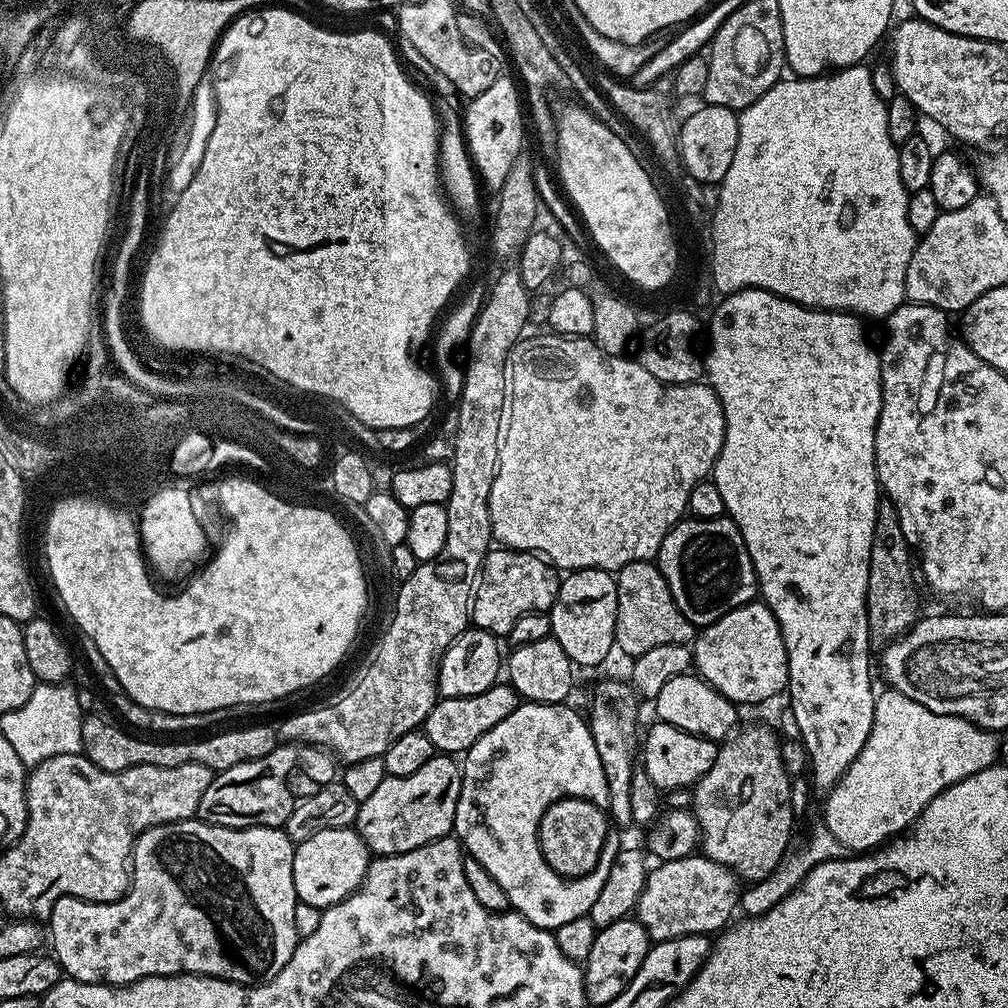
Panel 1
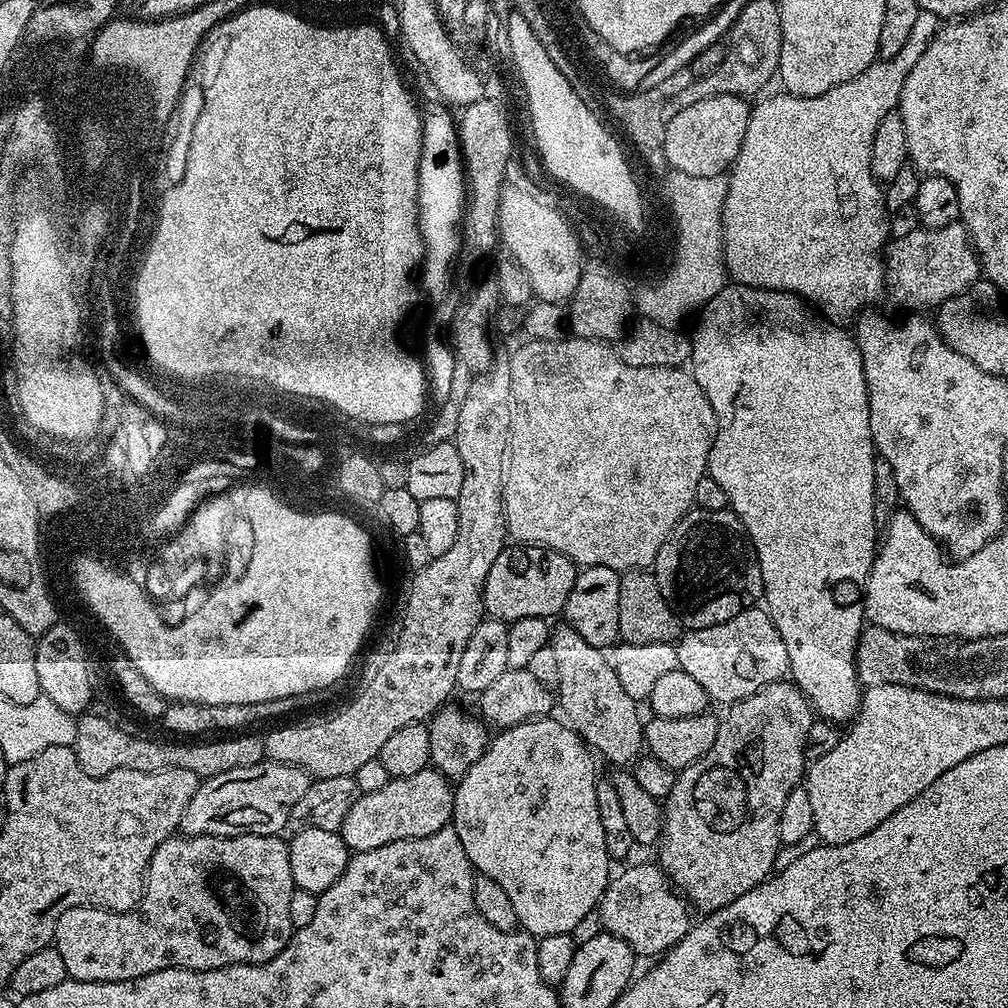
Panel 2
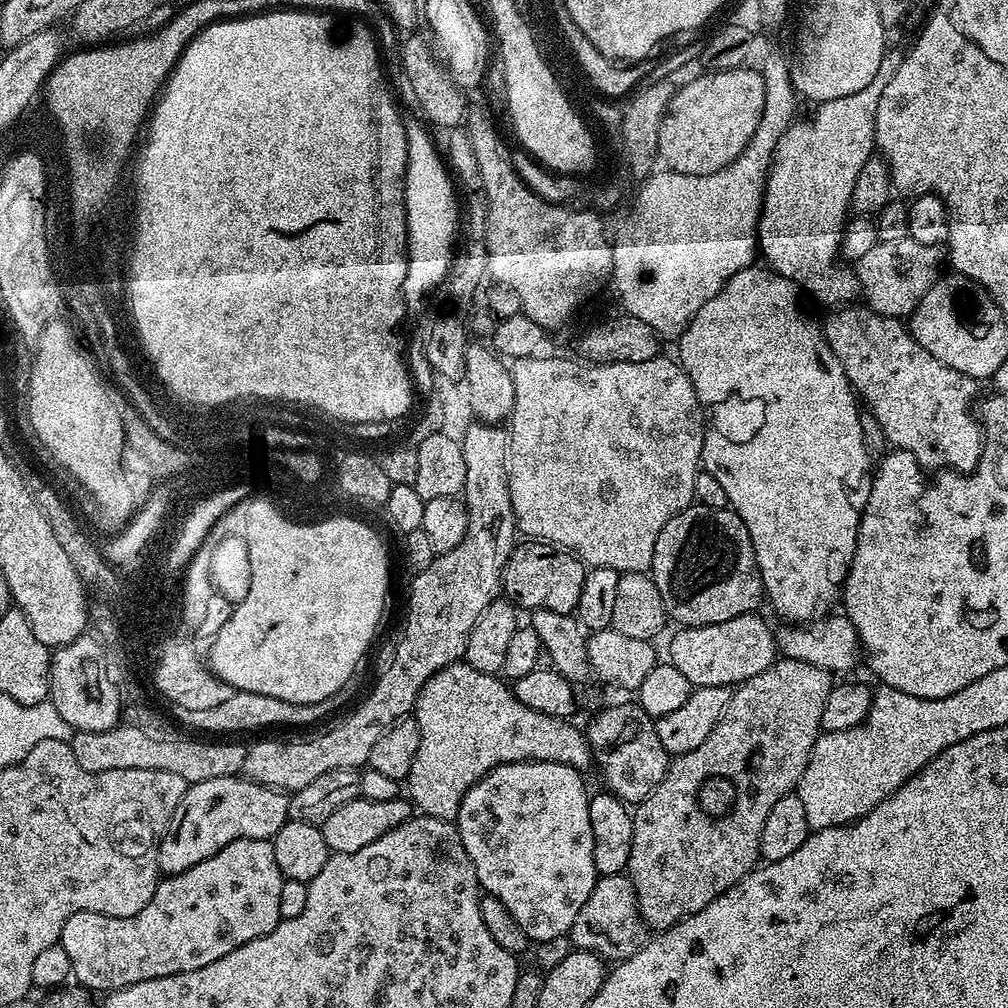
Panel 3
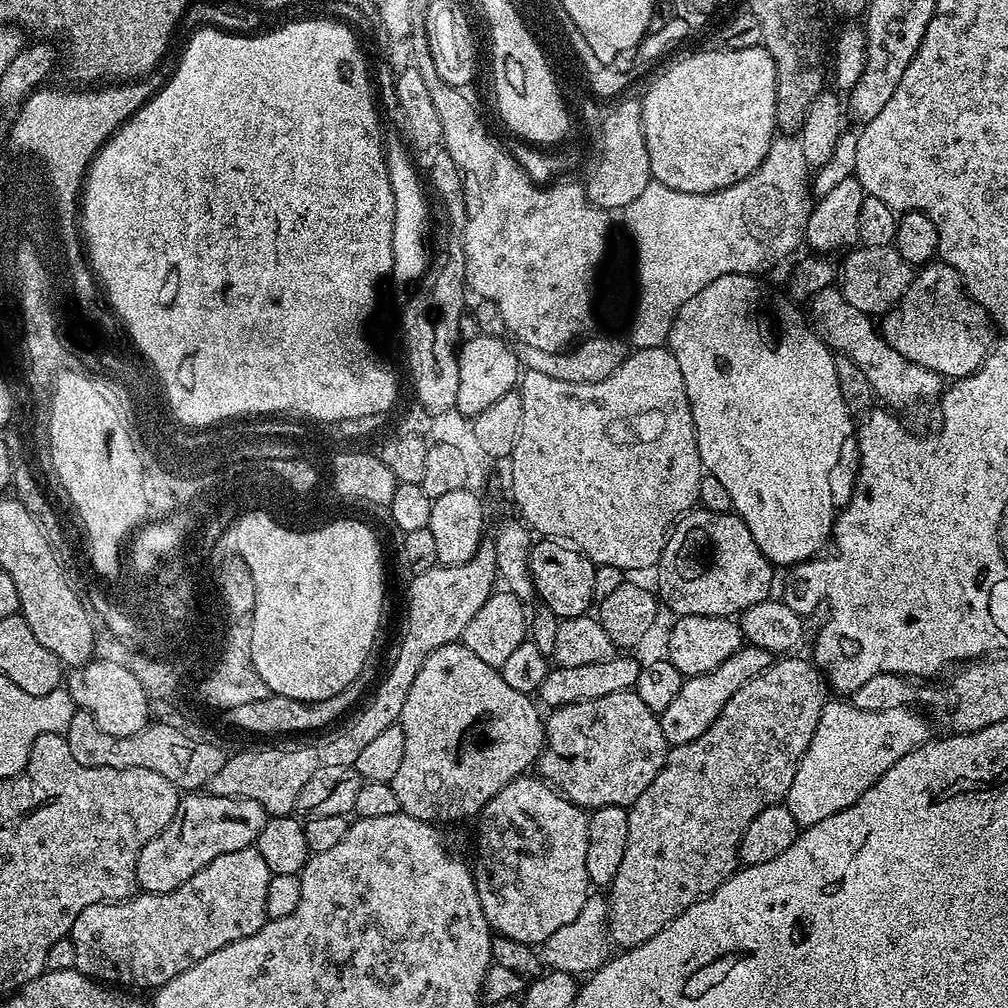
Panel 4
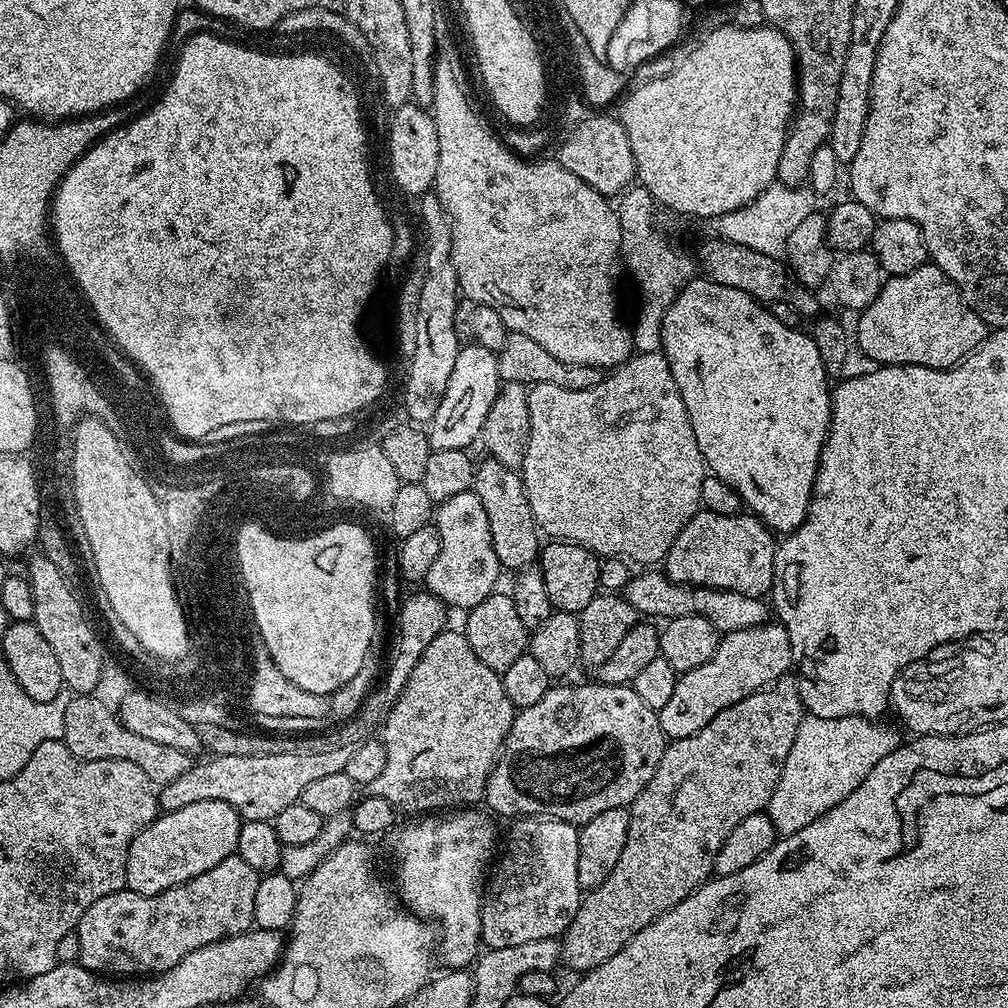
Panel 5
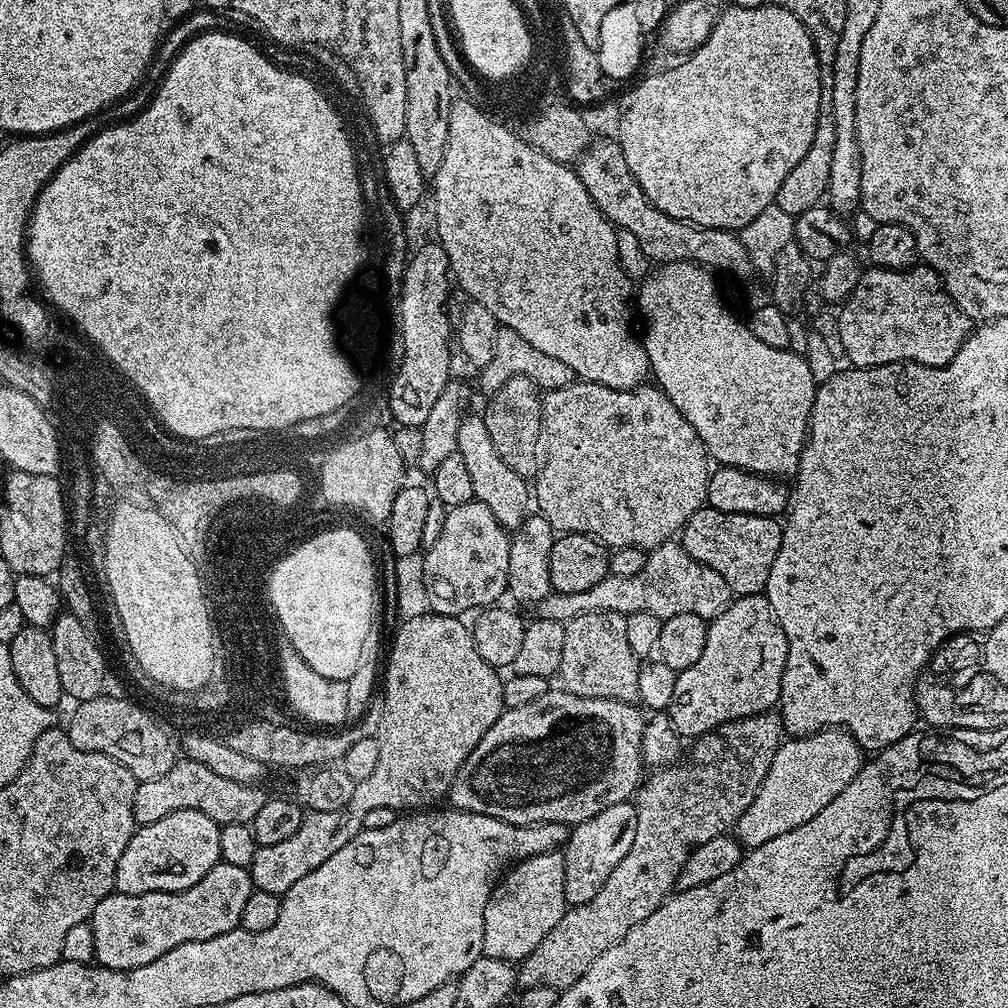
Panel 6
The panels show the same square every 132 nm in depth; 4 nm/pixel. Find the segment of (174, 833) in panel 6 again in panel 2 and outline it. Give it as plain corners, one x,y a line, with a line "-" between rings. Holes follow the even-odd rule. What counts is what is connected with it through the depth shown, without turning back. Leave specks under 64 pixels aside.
270,759
201,779
194,798
190,798
182,814
179,831
185,836
275,836
283,833
288,828
290,810
298,806
298,798
306,794
312,781
313,777
298,766

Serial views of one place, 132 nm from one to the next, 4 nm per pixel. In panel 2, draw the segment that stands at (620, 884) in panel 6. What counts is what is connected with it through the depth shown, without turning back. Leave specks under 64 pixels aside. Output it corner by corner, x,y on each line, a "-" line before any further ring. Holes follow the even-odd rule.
788,678
776,680
773,684
767,684
765,688
759,688
754,694
737,700
725,712
728,713
724,717
721,715
718,720
718,734
714,738
714,746
710,746
710,750
706,754
702,754
702,758
698,758
690,766
676,772
674,786
662,804
664,827
660,829
658,841
658,849
660,848
658,864
663,868
664,875
672,881
676,891
688,901
693,909
701,908
701,913
704,914
734,902
734,898
742,898
742,894
754,890
763,880
767,880
769,876
773,875
774,869
777,867
776,855
782,851
778,838
778,818
782,814
782,805
786,803
790,790
794,790
805,779
806,759
804,760
804,756
806,757
808,735
814,719
812,705
802,694
802,690

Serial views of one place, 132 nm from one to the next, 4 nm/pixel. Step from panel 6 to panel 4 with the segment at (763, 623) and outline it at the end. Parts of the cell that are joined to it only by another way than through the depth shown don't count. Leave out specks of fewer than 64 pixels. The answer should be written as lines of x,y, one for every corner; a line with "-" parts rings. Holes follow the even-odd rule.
742,646
734,654
730,654
730,658
726,658
726,662
722,662
722,666
718,666
706,674
687,677
682,690
678,690
678,698
674,698
674,702
670,702
670,706
666,706
666,710
659,713
662,734
667,744
675,746
698,738
698,734
705,732
714,722
714,718
718,718
718,714
722,714
722,706
726,706
726,702
730,702
730,698
734,698
734,693
742,690
742,686
746,686
746,682
750,682
750,678
762,674
762,670
769,668
773,659
774,656
771,652
761,648

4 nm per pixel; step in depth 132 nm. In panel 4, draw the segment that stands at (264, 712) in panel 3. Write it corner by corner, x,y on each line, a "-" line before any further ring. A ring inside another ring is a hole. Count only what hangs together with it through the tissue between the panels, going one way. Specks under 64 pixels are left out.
365,666
358,674
358,678
354,678
354,682
350,682
350,686
346,686
338,694
325,700
295,700
269,694
261,701
245,703
243,706
228,710
226,718
234,727
241,728
244,732
253,732
256,736
276,736
279,732
316,732
319,728
334,723
343,712
351,713
361,703
365,693
369,691
370,685
373,683
371,680
371,667
-
368,683
370,683
369,688
-
360,695
362,695
361,700

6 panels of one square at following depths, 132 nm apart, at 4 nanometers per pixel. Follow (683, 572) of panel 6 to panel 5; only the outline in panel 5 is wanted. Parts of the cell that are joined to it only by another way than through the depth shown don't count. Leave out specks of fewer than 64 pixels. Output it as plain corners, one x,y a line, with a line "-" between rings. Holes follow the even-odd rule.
660,570
641,572
644,572
641,576
640,573
633,575
631,582
625,586
622,593
624,599
630,602
630,606
634,606
634,610
641,617
704,616
706,622
710,622
710,626
714,626
722,634
769,623
769,605
759,596
747,596
730,590
705,588
694,584
678,584
674,580
669,580
667,575

